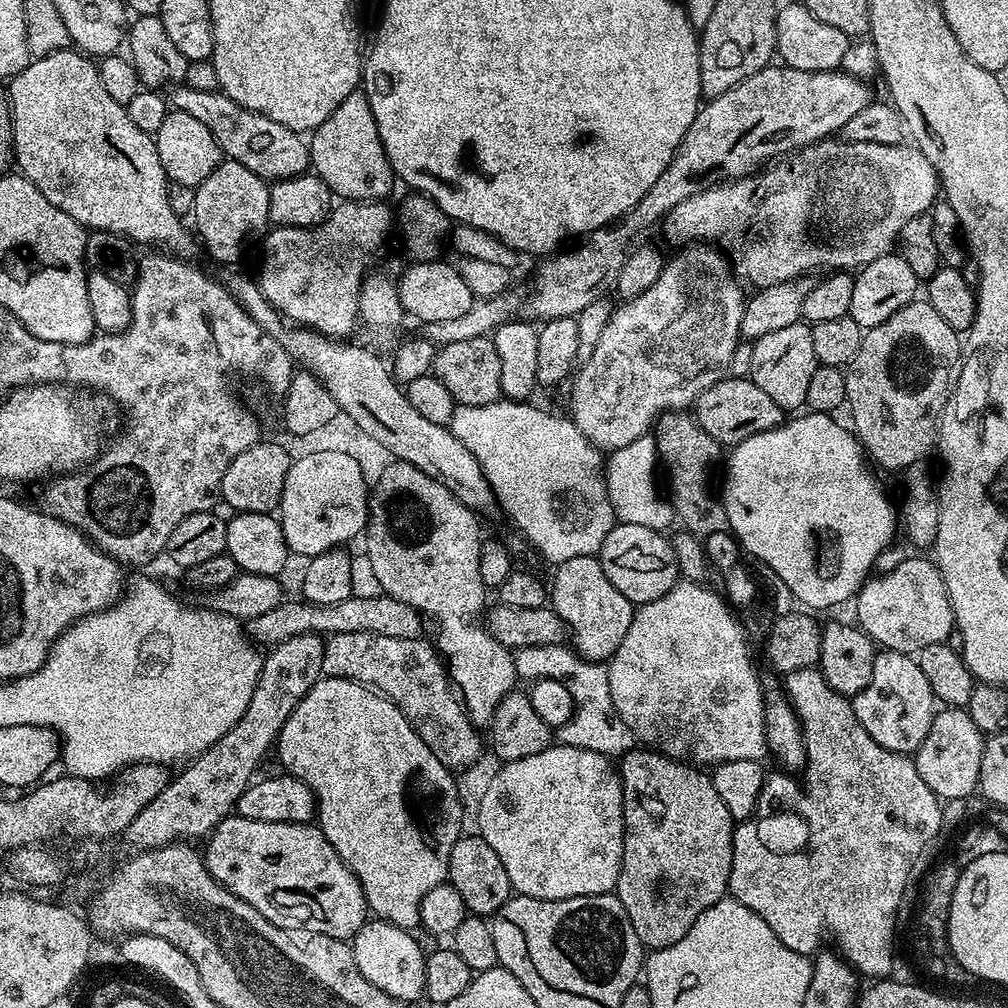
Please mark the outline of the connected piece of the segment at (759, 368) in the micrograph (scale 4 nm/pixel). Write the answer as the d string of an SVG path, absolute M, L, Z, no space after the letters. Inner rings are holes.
M797 322L790 326L782 326L778 330L770 330L768 334L762 334L751 345L752 348L752 372L750 378L779 408L791 410L806 401L806 390L810 384L810 378L818 367L818 361L814 354L814 338L812 329L807 323Z

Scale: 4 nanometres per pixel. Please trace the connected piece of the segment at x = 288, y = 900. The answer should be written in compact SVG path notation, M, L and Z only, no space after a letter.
M229 814L217 824L210 839L206 863L216 879L255 906L274 926L295 925L297 908L328 924L324 925L328 935L348 940L369 919L370 907L359 877L319 827Z

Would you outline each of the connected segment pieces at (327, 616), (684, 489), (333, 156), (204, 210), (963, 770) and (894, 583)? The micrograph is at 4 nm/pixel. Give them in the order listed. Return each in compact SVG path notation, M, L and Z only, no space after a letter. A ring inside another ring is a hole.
M381 594L374 598L362 598L361 596L352 596L348 600L343 600L337 604L309 604L299 602L300 604L288 604L282 602L273 611L265 612L261 623L254 622L247 627L247 635L253 641L261 640L269 646L277 646L288 640L292 636L301 636L303 632L313 634L335 634L337 632L378 632L383 636L392 638L413 639L416 628L416 616L418 610L406 602Z
M688 412L659 413L654 424L654 439L656 455L662 465L662 472L668 475L668 488L672 491L670 503L677 521L681 520L683 527L691 536L696 536L702 542L720 540L729 535L728 519L722 515L721 505L712 497L712 463L716 455L722 452L706 430L696 421L695 415Z
M363 91L349 92L330 118L311 133L310 164L315 175L323 178L333 193L345 201L380 202L391 194L394 181L392 163L382 146L370 102Z
M225 159L196 189L194 221L209 252L232 264L244 256L255 240L263 241L270 228L268 219L269 185L258 174L238 162Z
M941 707L926 738L915 749L918 774L922 774L930 790L934 790L941 801L960 800L979 789L985 743L985 733L981 732L972 715L963 707Z
M931 559L904 560L897 568L864 581L854 597L859 627L881 649L905 654L919 653L926 646L945 643L957 627L952 595L940 569Z

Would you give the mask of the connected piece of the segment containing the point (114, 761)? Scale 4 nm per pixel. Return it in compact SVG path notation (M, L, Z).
M155 579L136 580L127 585L126 591L110 608L103 608L100 612L93 612L77 620L71 628L67 628L56 641L48 661L37 672L28 676L28 696L32 700L20 700L20 720L23 724L43 724L55 729L59 720L65 720L72 729L68 738L62 744L62 764L69 768L73 777L81 776L84 780L100 780L103 776L119 773L121 770L137 763L171 765L171 760L180 760L183 756L199 753L218 742L243 716L243 712L251 705L251 696L255 692L256 684L260 680L262 656L255 652L253 641L246 635L241 621L235 616L229 616L223 610L211 612L208 608L180 608L180 604L167 592L163 583Z

